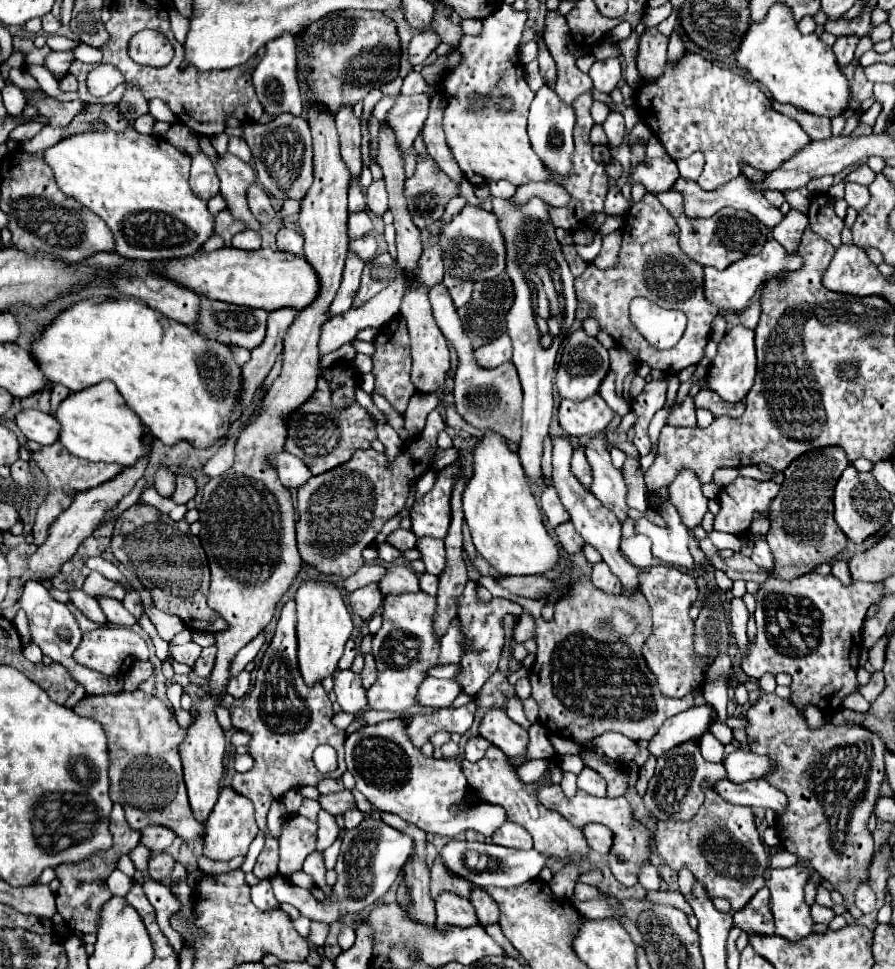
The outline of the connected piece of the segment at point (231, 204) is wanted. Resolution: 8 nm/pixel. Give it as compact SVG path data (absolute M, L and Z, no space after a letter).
M230 152L224 156L218 156L218 162L214 166L220 178L220 192L226 198L228 210L232 212L232 216L246 222L250 230L260 230L260 224L250 214L248 204L246 204L246 190L256 180L252 166L242 162Z

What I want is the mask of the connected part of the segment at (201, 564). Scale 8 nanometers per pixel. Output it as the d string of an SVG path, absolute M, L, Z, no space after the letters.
M134 504L116 518L110 548L116 560L138 578L142 588L150 590L152 604L158 610L178 616L194 632L216 634L226 630L226 622L206 604L210 568L198 536L190 534L186 520L174 522L152 506Z

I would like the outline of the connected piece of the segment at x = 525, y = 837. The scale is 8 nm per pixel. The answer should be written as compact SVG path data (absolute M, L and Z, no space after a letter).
M506 822L502 824L494 836L492 836L492 842L498 844L498 846L506 846L506 848L518 848L518 850L530 850L532 848L532 840L530 840L530 834L514 824L514 822Z

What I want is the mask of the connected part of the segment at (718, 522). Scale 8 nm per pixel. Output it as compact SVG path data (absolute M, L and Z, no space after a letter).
M738 476L732 484L718 492L720 512L714 520L714 530L744 536L748 532L754 514L768 518L770 502L780 492L776 482L756 482L752 478Z

